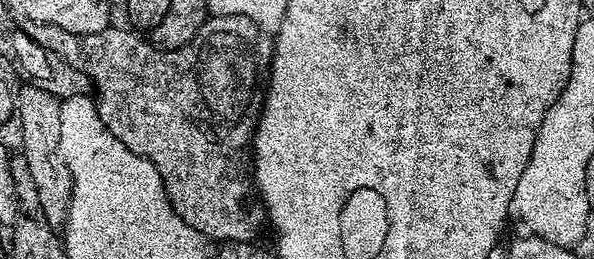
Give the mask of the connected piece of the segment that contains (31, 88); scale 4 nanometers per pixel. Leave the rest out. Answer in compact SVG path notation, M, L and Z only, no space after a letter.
M26 83L27 85L17 90L16 93L16 122L22 128L22 149L20 149L20 155L28 163L28 171L32 171L32 183L36 183L36 191L40 195L40 207L44 211L44 219L48 219L48 223L55 231L61 230L65 226L66 220L68 219L68 211L70 210L70 200L72 199L72 175L68 171L68 167L64 163L61 153L59 153L58 148L60 147L60 107L62 106L61 100L59 98L53 97L48 91L44 91L39 85L33 83Z

